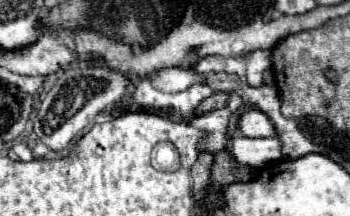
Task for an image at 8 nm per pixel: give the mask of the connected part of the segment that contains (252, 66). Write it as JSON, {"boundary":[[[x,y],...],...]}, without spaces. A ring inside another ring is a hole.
{"boundary":[[[254,51],[246,55],[246,65],[248,65],[248,85],[264,85],[262,73],[272,65],[270,51]]]}

